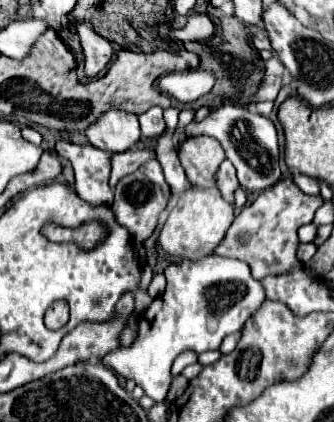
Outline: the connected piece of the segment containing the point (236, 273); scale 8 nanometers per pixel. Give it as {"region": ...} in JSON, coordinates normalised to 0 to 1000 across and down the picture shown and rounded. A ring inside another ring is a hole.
{"region":[[[620,607],[596,621],[548,616],[506,626],[494,654],[500,687],[416,749],[416,801],[392,820],[362,820],[302,853],[368,896],[398,900],[470,953],[494,948],[512,915],[512,863],[548,829],[566,825],[590,839],[650,829],[668,801],[722,782],[793,716],[793,682],[722,616],[662,607]]]}

